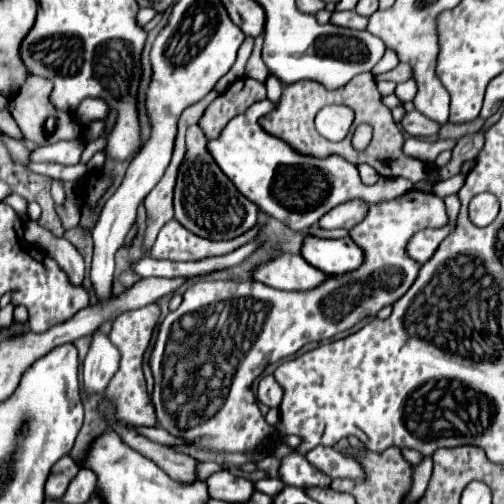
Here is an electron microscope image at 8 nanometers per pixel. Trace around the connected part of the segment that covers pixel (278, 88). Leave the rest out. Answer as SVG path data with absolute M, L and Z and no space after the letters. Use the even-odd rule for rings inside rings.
M268 77L268 81L266 81L266 89L268 89L268 99L270 101L274 101L274 103L278 103L278 99L280 99L280 95L282 95L282 89L284 89L284 85L276 79L276 77Z

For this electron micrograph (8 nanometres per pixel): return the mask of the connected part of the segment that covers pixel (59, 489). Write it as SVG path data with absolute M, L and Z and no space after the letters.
M70 455L62 457L60 461L56 461L52 471L50 471L50 475L48 475L48 481L46 481L46 489L44 489L46 495L54 497L54 499L60 499L64 495L66 487L70 485L72 477L76 477L78 469L80 469L78 463Z

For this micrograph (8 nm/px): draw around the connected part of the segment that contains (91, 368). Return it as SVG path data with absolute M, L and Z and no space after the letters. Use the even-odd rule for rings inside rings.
M96 329L92 333L88 355L86 355L84 363L82 363L84 389L88 393L104 391L108 381L118 371L118 361L120 361L118 349L112 345L112 341L108 339L106 333Z

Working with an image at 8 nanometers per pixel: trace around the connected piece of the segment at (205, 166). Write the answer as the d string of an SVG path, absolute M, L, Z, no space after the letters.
M198 125L188 127L188 133L186 133L188 153L184 157L184 167L180 167L176 193L174 193L176 217L182 227L186 227L198 237L212 239L212 241L236 239L256 225L258 207L252 201L248 201L242 193L238 193L232 181L224 177L220 167L216 167L216 163L212 161L206 149L206 143L208 139Z

